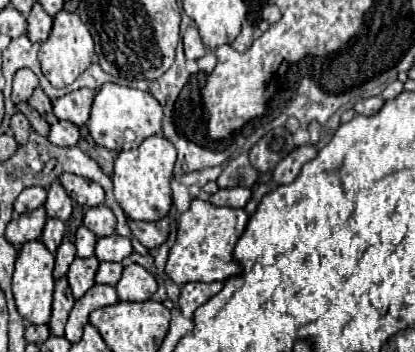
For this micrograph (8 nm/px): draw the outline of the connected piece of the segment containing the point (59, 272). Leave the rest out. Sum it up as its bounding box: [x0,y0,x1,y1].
[53,242,77,280]

